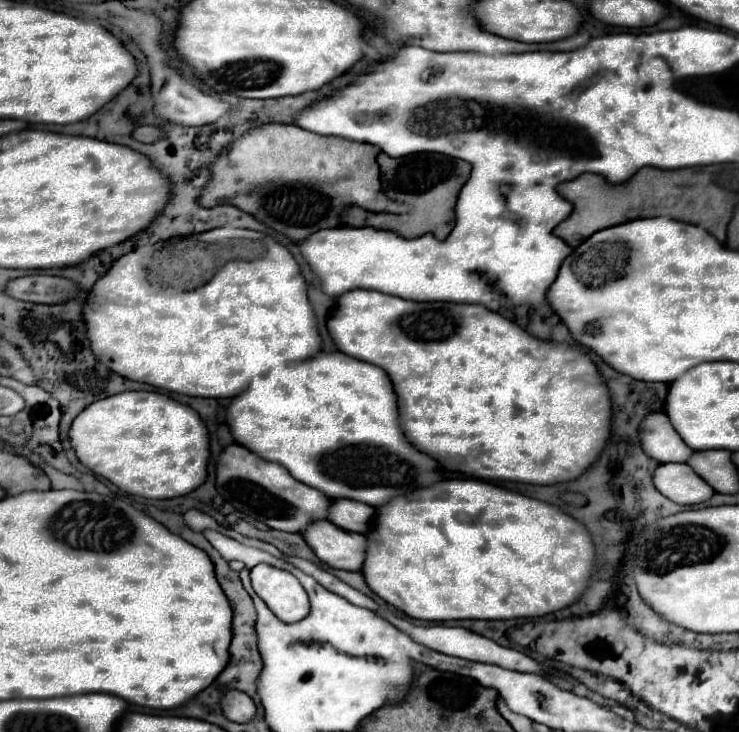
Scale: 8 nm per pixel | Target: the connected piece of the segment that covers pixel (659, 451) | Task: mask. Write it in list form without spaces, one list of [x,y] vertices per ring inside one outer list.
[[[653,412],[641,422],[643,452],[657,462],[687,462],[693,450],[675,434],[669,418],[663,412]]]

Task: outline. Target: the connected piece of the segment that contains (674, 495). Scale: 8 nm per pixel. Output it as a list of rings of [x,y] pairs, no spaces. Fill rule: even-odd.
[[[659,464],[653,472],[653,484],[663,496],[683,506],[701,504],[713,496],[711,486],[687,464]]]

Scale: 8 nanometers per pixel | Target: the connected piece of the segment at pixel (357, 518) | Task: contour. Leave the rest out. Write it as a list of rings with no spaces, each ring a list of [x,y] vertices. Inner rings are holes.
[[[337,498],[337,500],[331,500],[331,504],[329,504],[327,520],[343,530],[349,530],[349,532],[361,530],[361,534],[365,534],[369,530],[369,522],[371,522],[373,514],[375,514],[375,508],[371,508],[363,502]]]

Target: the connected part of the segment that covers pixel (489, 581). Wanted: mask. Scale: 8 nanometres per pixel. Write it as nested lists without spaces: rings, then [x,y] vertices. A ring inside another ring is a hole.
[[[451,478],[443,482],[435,482],[425,488],[417,488],[413,492],[407,492],[403,496],[391,498],[383,508],[377,508],[375,522],[367,536],[367,550],[365,550],[365,562],[363,562],[363,578],[367,586],[383,598],[387,604],[395,606],[397,610],[405,612],[409,618],[415,620],[427,620],[427,622],[443,622],[443,620],[463,620],[463,618],[481,618],[481,620],[507,620],[507,618],[539,618],[557,610],[567,608],[569,604],[577,602],[581,592],[587,588],[593,560],[595,560],[595,546],[593,540],[583,524],[573,520],[569,514],[565,514],[561,508],[523,496],[519,492],[505,490],[497,484],[477,480],[477,478]]]

